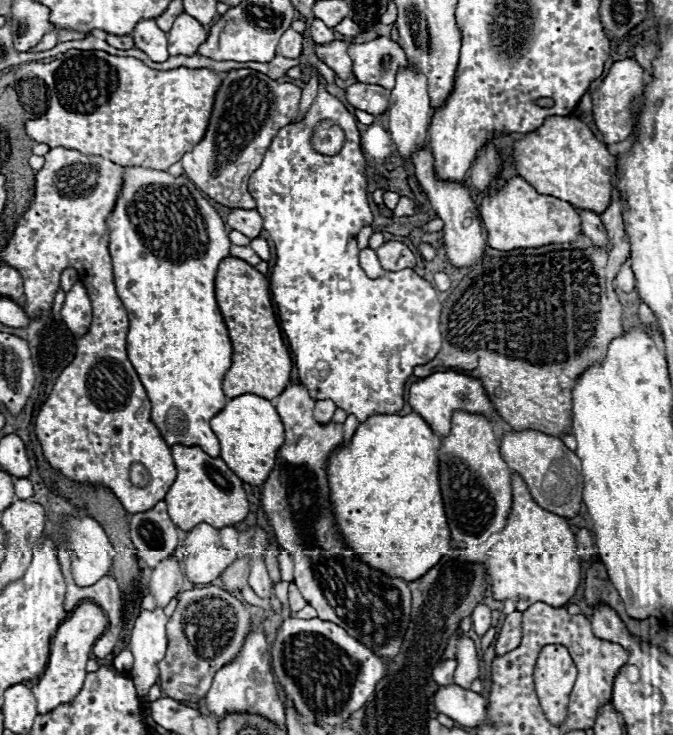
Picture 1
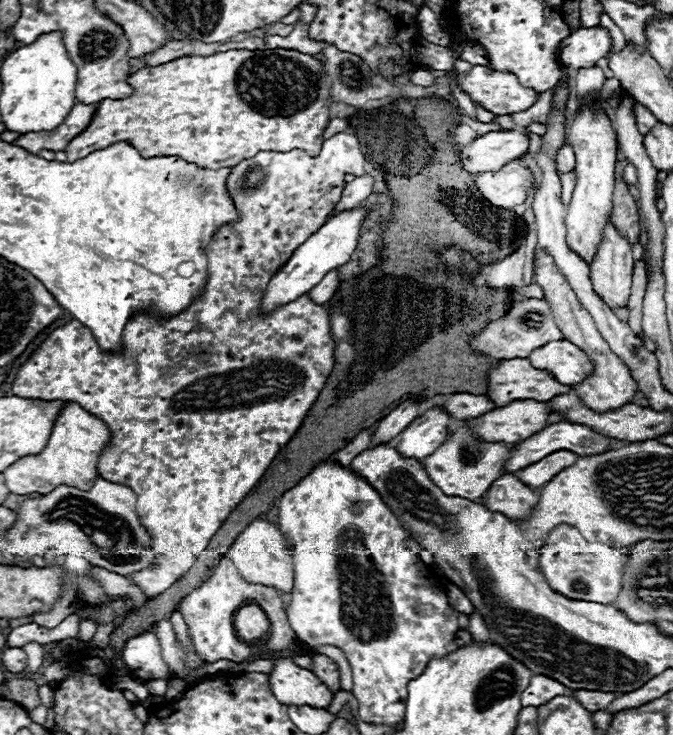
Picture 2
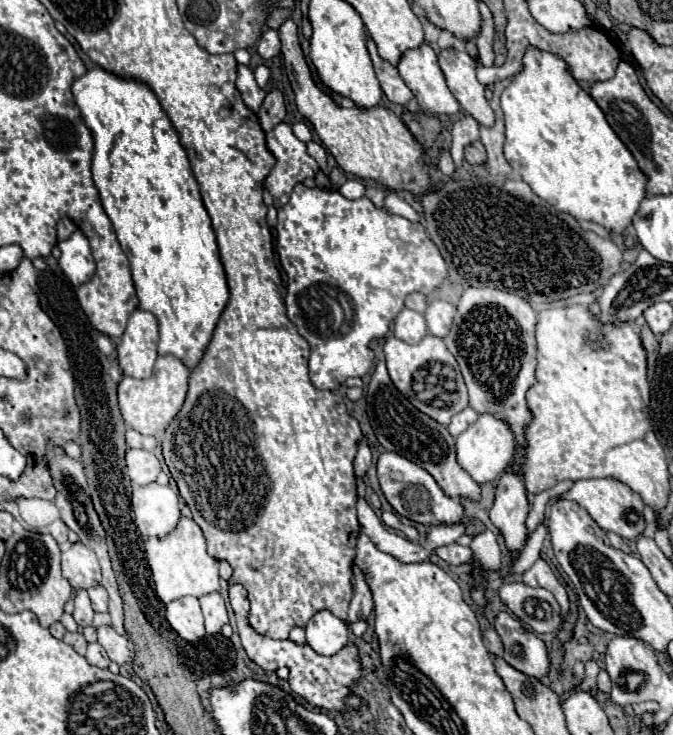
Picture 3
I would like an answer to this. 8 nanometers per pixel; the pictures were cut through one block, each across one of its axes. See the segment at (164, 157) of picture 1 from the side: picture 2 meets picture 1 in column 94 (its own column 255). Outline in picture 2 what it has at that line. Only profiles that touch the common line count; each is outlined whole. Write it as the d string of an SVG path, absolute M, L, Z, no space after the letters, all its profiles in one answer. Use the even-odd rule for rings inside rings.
M274 48L274 50L230 50L230 52L218 52L212 56L184 56L160 66L148 66L142 68L138 72L134 72L128 82L136 88L136 92L130 98L122 98L122 100L104 100L100 104L100 108L96 110L96 116L92 120L92 124L80 132L80 136L76 136L68 146L66 146L66 156L68 160L80 160L84 156L88 156L88 152L100 150L100 148L108 148L108 144L116 144L120 140L128 140L142 156L180 156L192 164L200 164L202 168L224 168L224 166L236 166L242 160L254 158L260 150L270 150L270 152L290 152L290 150L304 150L310 156L318 156L324 144L324 130L330 122L330 106L328 100L330 96L330 88L332 82L328 76L322 74L324 72L324 62L316 56L310 54L302 54L298 50L284 50L284 48Z

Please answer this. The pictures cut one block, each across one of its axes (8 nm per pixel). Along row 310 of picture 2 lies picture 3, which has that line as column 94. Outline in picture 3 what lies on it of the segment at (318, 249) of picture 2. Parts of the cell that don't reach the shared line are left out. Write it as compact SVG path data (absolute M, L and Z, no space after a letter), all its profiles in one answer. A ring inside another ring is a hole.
M76 230L70 238L60 240L58 248L62 252L60 256L62 272L74 286L84 284L96 270L88 238L82 234L82 230Z

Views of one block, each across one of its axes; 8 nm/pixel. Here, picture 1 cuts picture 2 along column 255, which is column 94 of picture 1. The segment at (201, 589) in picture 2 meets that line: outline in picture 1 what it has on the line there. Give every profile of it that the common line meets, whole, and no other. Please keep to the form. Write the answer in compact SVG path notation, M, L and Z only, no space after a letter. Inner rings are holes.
M64 542L58 544L56 548L56 558L60 562L62 574L66 578L66 598L64 598L64 608L76 608L80 602L94 602L98 604L104 614L108 616L108 626L106 632L100 636L100 640L94 644L92 652L96 658L106 658L108 654L112 654L120 632L122 632L122 596L120 596L120 588L114 580L114 576L102 576L96 584L88 586L88 588L80 588L74 584L72 576L70 576L70 560L68 560L68 552L64 550Z

